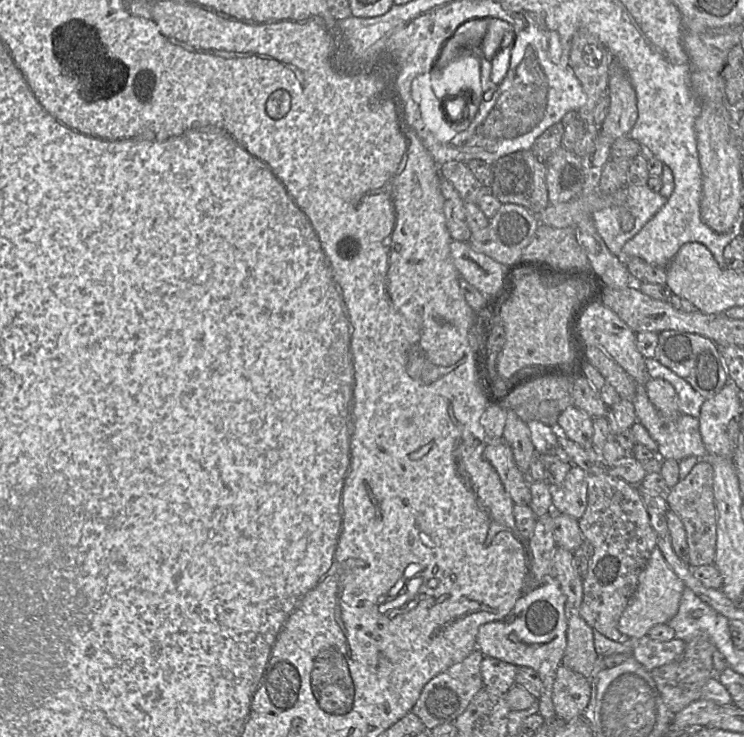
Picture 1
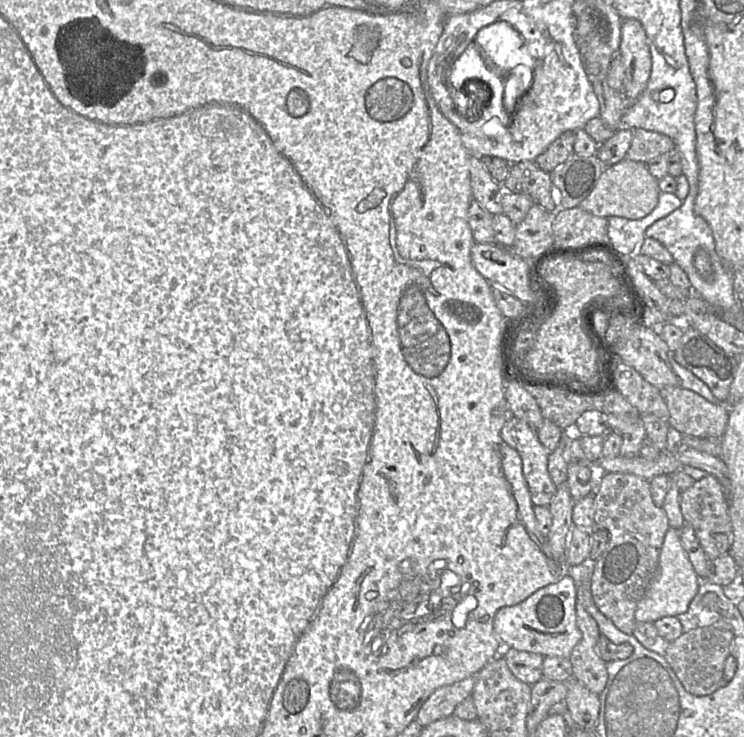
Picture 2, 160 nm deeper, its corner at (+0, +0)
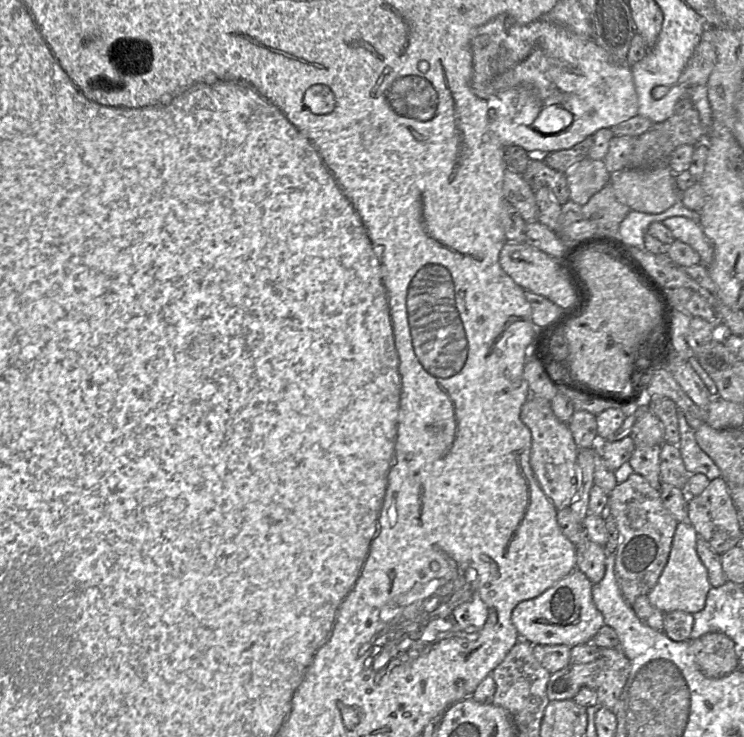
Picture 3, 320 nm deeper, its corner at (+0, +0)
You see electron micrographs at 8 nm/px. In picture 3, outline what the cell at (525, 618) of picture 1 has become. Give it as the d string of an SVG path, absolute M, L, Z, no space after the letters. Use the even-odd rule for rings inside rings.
M575 568L541 595L518 603L511 619L519 640L524 639L533 645L562 644L569 647L589 643L605 625L603 615L593 601L592 586L587 576Z

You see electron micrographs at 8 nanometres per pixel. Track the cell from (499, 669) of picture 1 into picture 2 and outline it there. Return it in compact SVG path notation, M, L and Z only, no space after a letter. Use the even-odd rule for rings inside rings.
M510 648L502 657L512 674L520 681L533 685L542 679L542 664L545 656Z

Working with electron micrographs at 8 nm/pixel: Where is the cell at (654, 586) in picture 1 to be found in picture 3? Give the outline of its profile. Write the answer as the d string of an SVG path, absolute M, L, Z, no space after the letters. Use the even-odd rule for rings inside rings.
M689 522L677 523L668 561L657 583L647 594L651 605L663 613L680 610L695 614L705 607L712 586L707 570L697 555L696 540L697 532Z

